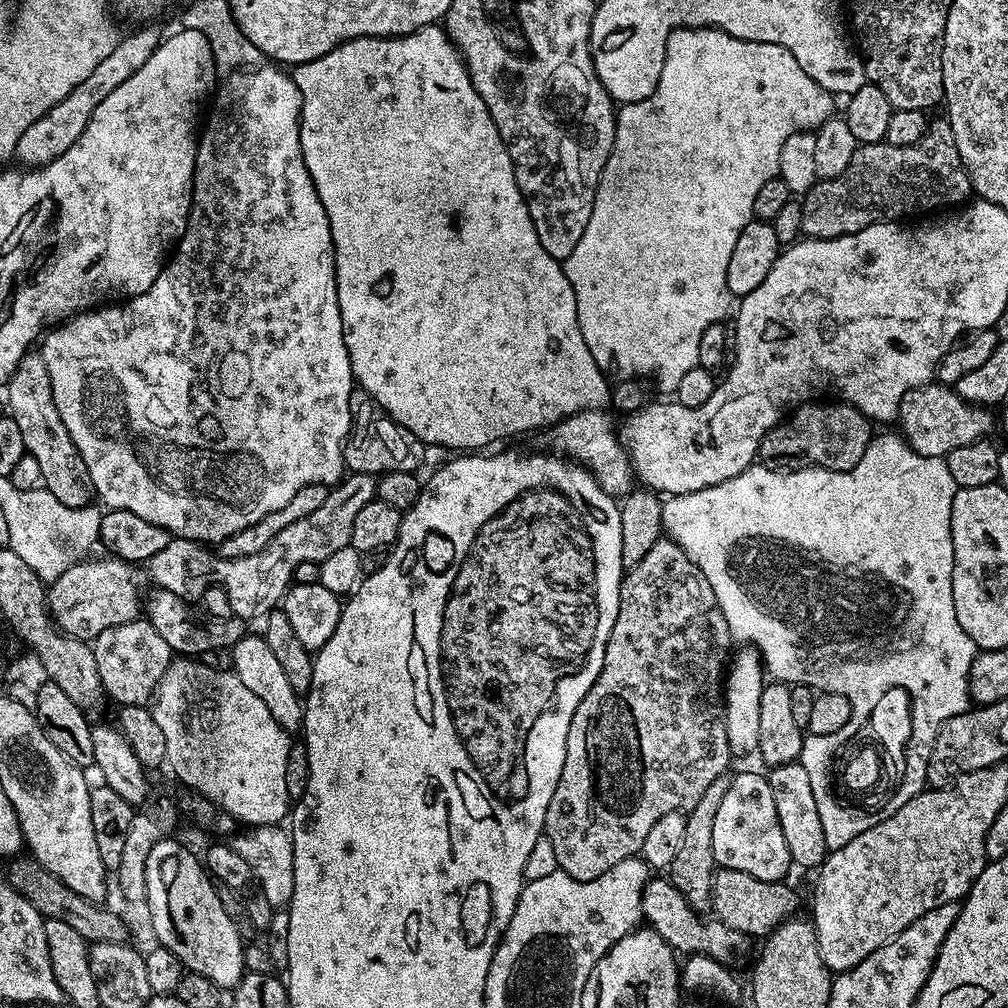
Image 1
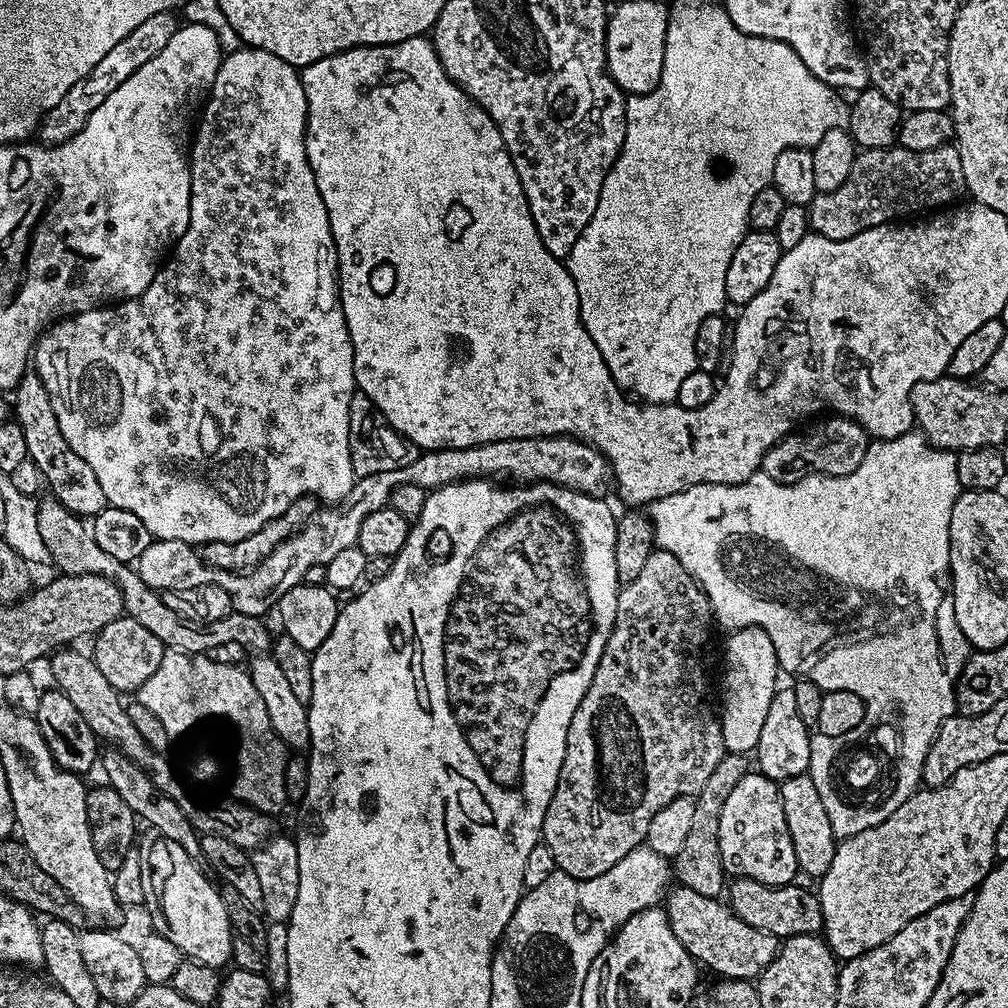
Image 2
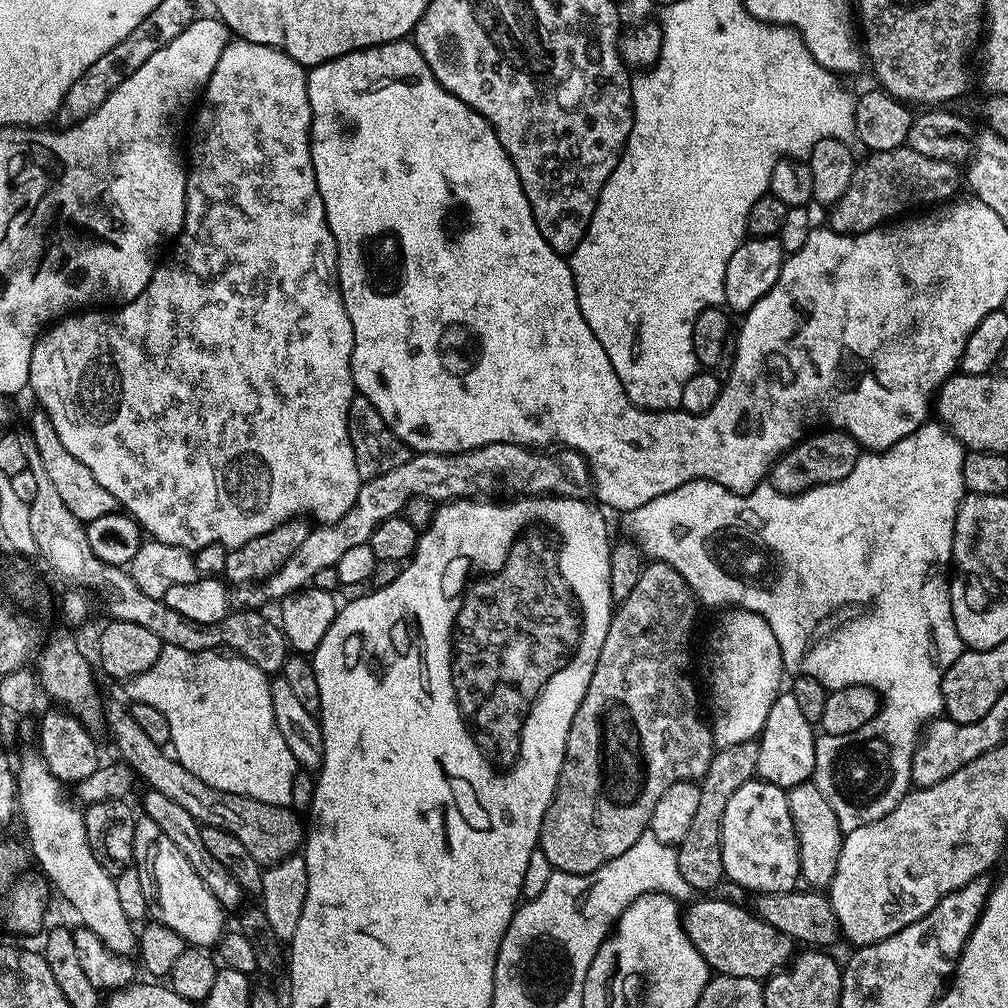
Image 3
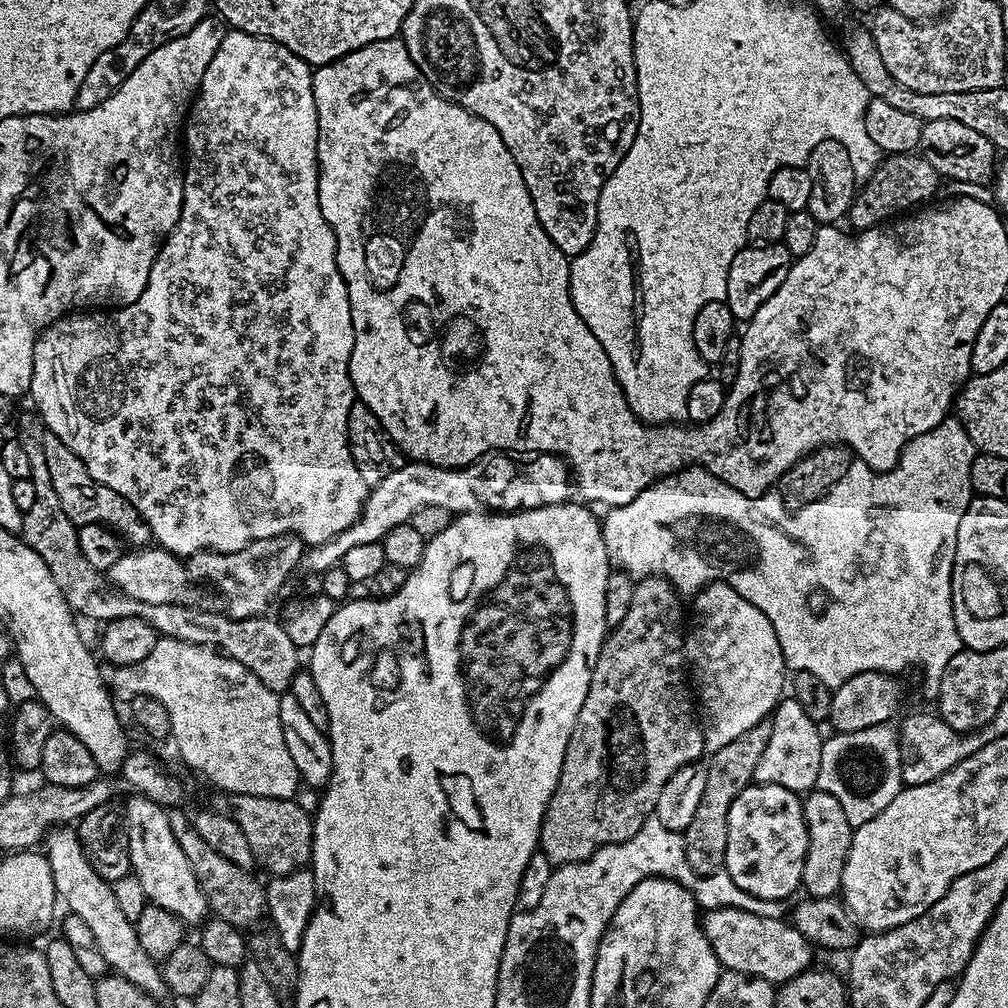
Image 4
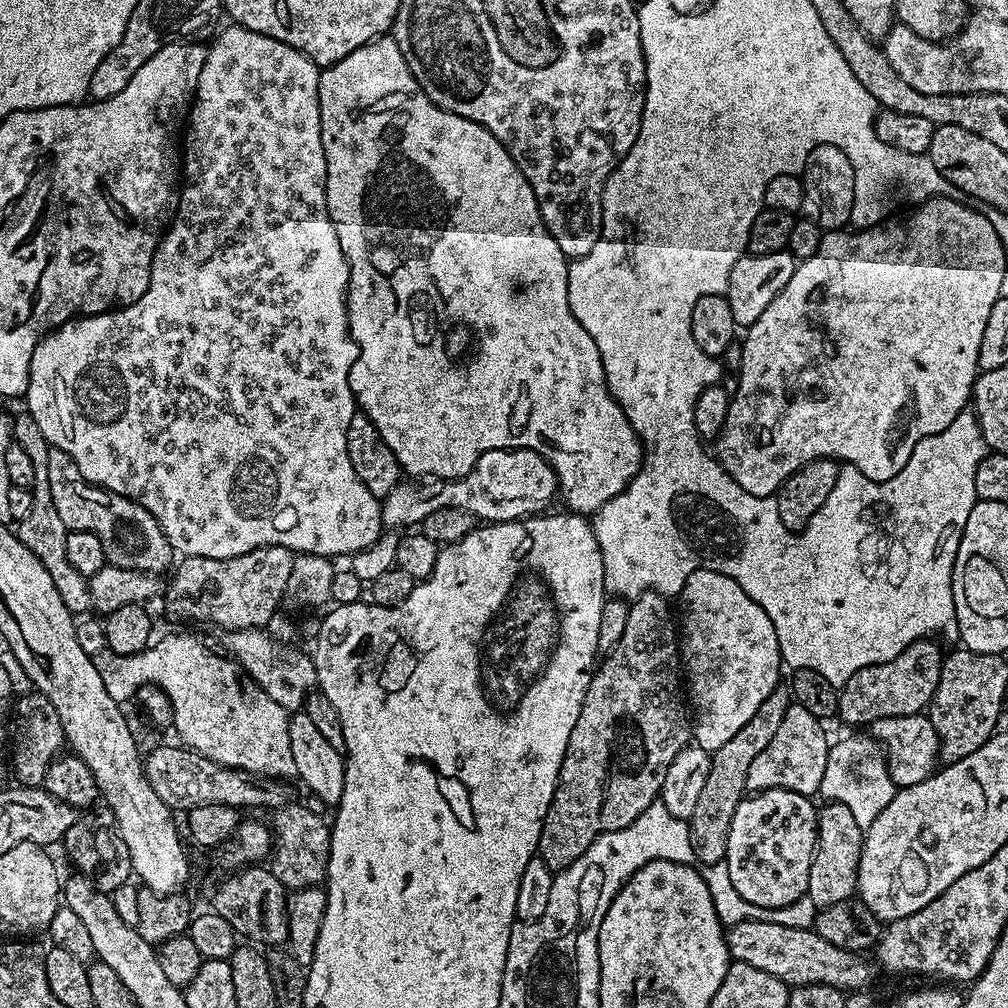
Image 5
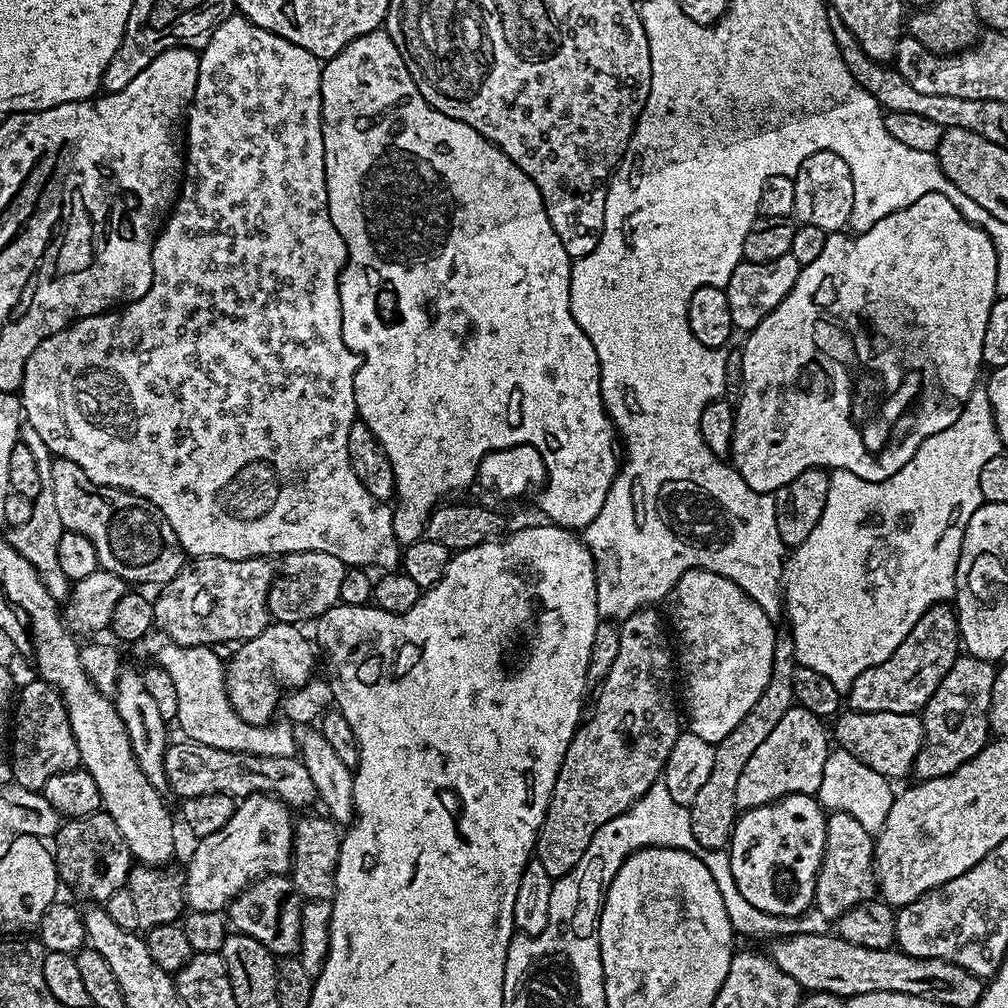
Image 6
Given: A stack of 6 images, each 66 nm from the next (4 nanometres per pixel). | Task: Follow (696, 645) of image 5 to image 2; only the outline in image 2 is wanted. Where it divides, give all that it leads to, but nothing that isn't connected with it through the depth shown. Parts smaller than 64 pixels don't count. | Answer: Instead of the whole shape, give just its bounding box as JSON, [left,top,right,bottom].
[719,628,782,754]

